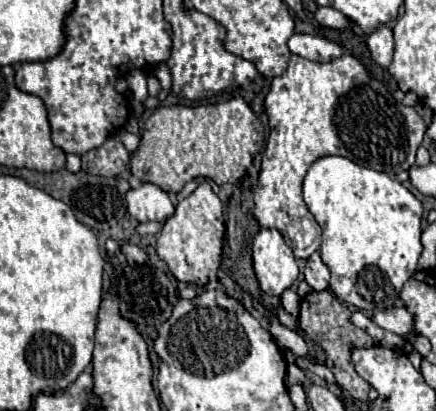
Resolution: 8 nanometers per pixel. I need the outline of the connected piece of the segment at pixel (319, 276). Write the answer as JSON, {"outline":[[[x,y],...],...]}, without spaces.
{"outline":[[[315,252],[315,254],[309,256],[303,274],[305,274],[305,282],[307,282],[313,290],[317,290],[317,292],[327,290],[327,286],[329,286],[329,270],[327,270],[327,266],[323,264],[319,252]]]}

